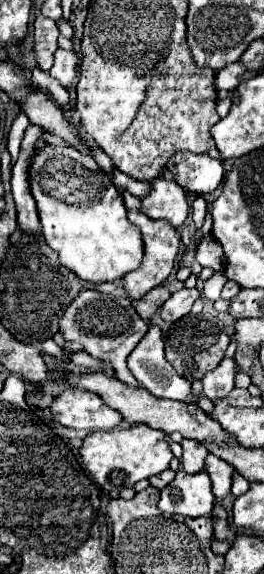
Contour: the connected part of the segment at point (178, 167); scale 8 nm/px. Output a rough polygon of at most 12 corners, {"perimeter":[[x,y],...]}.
{"perimeter":[[175,154],[167,170],[193,194],[217,190],[227,174],[209,154]]}

